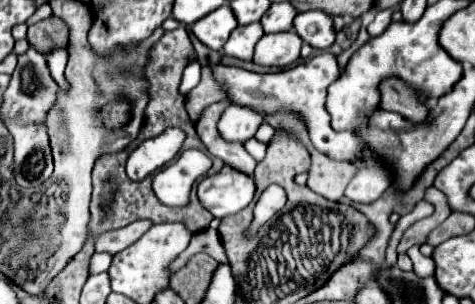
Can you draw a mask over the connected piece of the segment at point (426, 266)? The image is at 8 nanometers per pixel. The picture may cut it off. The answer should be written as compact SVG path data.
M414 245L407 251L407 255L409 255L411 261L413 261L413 269L415 269L415 273L417 273L419 277L429 277L429 275L433 275L433 271L435 271L435 263L433 263L431 257L421 255L419 248L419 245Z

